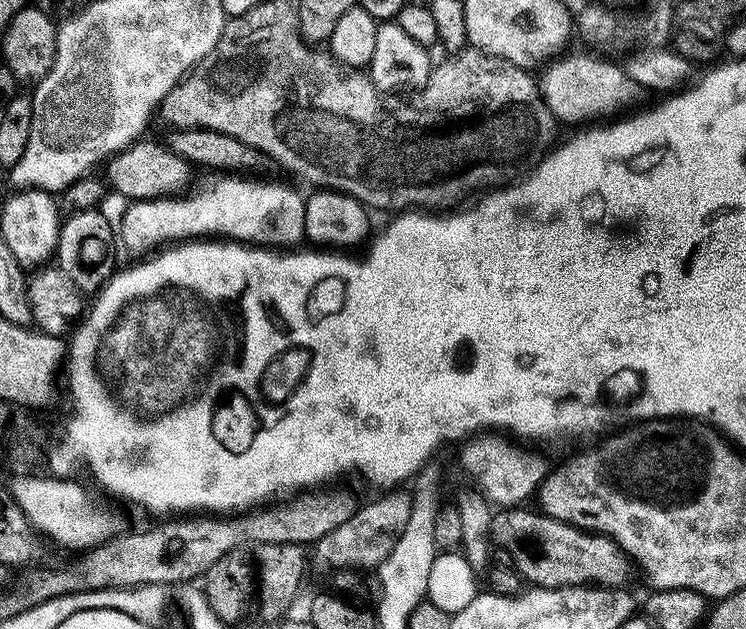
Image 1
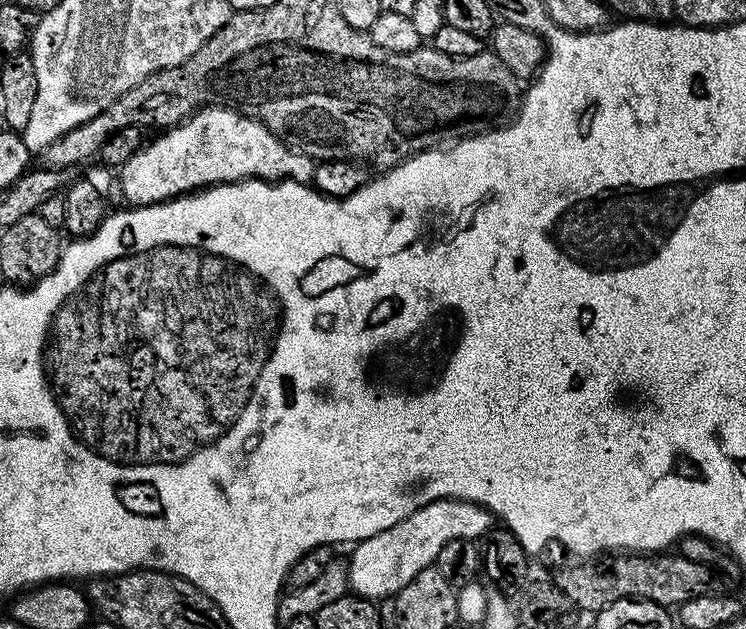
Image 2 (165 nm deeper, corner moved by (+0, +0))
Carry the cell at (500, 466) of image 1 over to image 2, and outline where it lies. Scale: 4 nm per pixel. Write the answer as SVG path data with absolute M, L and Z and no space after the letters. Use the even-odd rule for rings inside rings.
M435 500L402 518L390 530L382 530L370 538L359 541L351 549L352 561L347 561L348 586L355 595L373 602L384 602L395 597L397 592L424 568L435 565L442 546L450 542L479 541L494 526L494 517L482 504L465 500Z

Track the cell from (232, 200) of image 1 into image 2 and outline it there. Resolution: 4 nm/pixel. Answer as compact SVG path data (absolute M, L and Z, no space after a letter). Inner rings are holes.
M204 106L193 111L187 120L174 128L161 131L153 144L145 143L118 170L122 180L124 199L129 205L162 204L166 200L174 200L178 196L203 190L214 184L239 182L241 180L266 180L279 182L293 180L299 184L312 184L312 175L316 164L308 156L296 152L283 144L271 130L260 120L252 120L236 111L235 107Z

